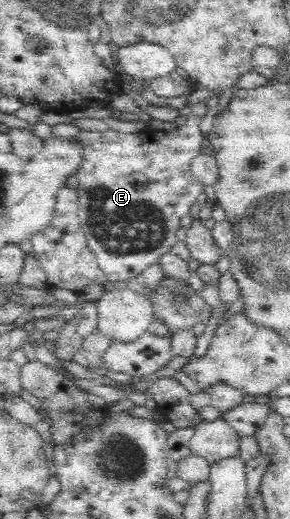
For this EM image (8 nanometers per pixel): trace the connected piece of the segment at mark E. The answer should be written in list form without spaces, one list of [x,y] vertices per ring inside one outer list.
[[[186,112],[186,122],[187,124],[179,127],[175,132],[165,132],[165,131],[143,131],[138,133],[123,133],[112,129],[105,131],[82,131],[75,136],[70,135],[69,140],[71,142],[81,142],[83,147],[83,162],[81,168],[76,172],[76,177],[78,180],[78,217],[80,220],[80,225],[82,226],[82,231],[85,234],[86,242],[89,243],[91,251],[97,256],[97,261],[99,262],[99,267],[105,273],[108,282],[117,282],[121,288],[127,287],[127,282],[137,278],[139,274],[143,274],[149,266],[156,264],[160,259],[176,246],[177,231],[180,229],[181,218],[187,215],[190,207],[193,205],[197,196],[203,191],[203,183],[195,177],[191,172],[191,163],[193,158],[195,158],[205,144],[205,139],[203,137],[203,132],[199,129],[200,118],[195,116],[193,113]]]

